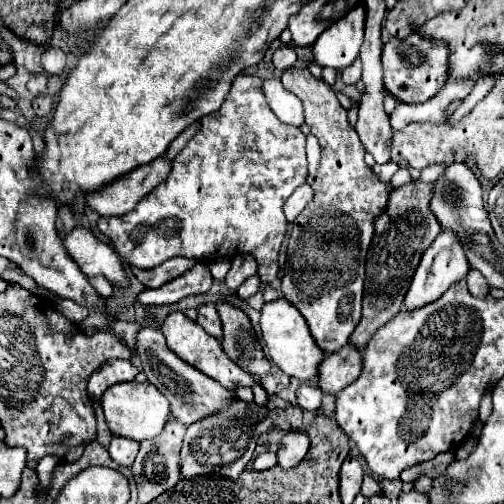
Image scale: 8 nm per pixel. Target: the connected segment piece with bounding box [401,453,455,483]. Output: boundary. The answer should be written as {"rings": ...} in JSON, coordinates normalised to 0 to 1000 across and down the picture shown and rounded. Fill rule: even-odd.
{"rings":[[[875,899],[875,903],[867,903],[867,911],[855,911],[851,919],[835,919],[835,923],[823,923],[815,931],[804,931],[796,938],[796,954],[800,958],[804,954],[819,954],[819,950],[827,950],[835,942],[855,942],[855,946],[879,942],[883,931],[887,931],[887,923],[899,919],[899,915],[903,915],[899,899]]]}

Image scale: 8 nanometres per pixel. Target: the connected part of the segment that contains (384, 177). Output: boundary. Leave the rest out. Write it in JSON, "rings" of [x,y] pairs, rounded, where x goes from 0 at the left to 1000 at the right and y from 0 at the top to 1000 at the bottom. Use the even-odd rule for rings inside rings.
{"rings":[[[774,319],[762,327],[744,325],[738,335],[756,359],[770,363],[776,351],[790,339],[792,327]]]}

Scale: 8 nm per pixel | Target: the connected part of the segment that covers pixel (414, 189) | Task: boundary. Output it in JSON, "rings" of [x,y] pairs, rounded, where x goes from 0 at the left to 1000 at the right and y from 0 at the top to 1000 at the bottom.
{"rings":[[[804,363],[800,371],[780,379],[780,387],[772,387],[764,427],[748,435],[748,462],[728,502],[720,629],[692,673],[692,681],[708,692],[720,692],[740,661],[796,617],[808,569],[819,554],[835,506],[875,462],[875,446],[867,442],[867,435],[859,435],[859,423],[851,419],[851,387],[859,387],[859,379],[851,379],[851,363]]]}

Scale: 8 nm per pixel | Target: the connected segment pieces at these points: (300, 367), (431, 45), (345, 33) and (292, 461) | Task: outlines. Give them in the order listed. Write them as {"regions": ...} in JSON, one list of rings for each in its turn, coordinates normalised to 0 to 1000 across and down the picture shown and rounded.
{"regions":[[[[558,589],[546,597],[522,601],[518,657],[522,657],[526,685],[534,692],[534,708],[546,716],[546,724],[562,740],[569,740],[573,748],[589,748],[597,756],[625,756],[629,752],[629,720],[637,720],[641,700],[633,696],[633,688],[625,688],[601,625],[569,593]]],[[[831,65],[808,69],[800,77],[776,73],[760,89],[756,125],[760,125],[760,165],[764,181],[800,204],[843,204],[855,196],[887,161],[887,113],[891,101],[875,81],[847,81]]],[[[704,14],[685,38],[673,38],[661,54],[645,58],[629,85],[621,85],[621,117],[637,133],[681,141],[712,109],[720,85],[724,18]]],[[[573,855],[554,883],[554,923],[562,931],[589,927],[613,895],[613,867],[601,855]]]]}

